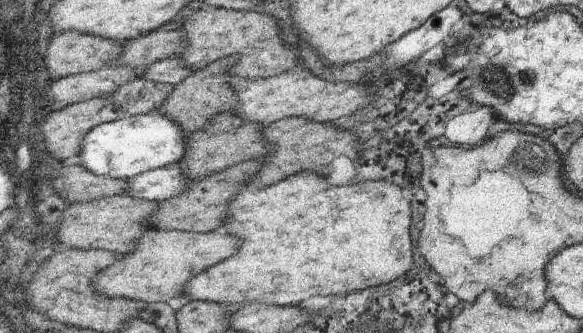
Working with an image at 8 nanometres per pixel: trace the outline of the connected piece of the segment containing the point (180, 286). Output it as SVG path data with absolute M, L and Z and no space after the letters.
M150 228L148 232L144 232L143 236L140 236L136 250L124 254L112 266L98 272L98 276L94 280L94 286L96 292L100 292L102 296L108 296L108 298L123 297L124 300L142 302L145 305L150 302L166 303L167 300L172 300L172 298L184 296L184 288L187 287L188 280L200 275L203 271L207 271L214 264L219 264L222 260L227 260L230 256L235 255L236 248L240 248L240 240L236 236L224 234L223 231L212 231L205 234Z

